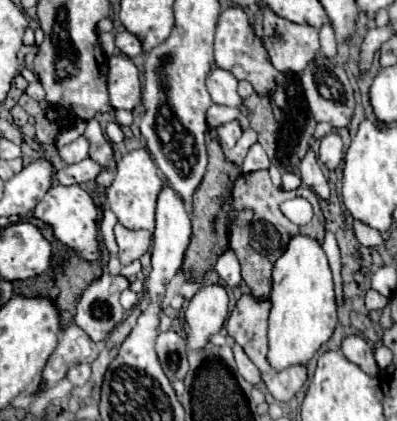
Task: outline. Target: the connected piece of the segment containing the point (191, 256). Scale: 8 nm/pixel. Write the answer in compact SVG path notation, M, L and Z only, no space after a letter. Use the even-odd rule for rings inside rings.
M214 128L208 130L208 134L206 134L206 148L208 148L208 168L206 168L206 174L204 174L200 186L194 192L192 242L190 242L188 250L186 250L184 264L182 264L182 272L186 274L186 280L190 280L190 282L200 282L204 278L204 274L214 268L216 258L226 250L226 244L218 244L218 234L214 230L214 220L216 220L216 216L218 216L218 212L220 212L220 208L224 204L222 194L226 192L226 196L228 196L232 192L232 186L234 186L236 178L240 176L240 168L236 164L226 162Z

